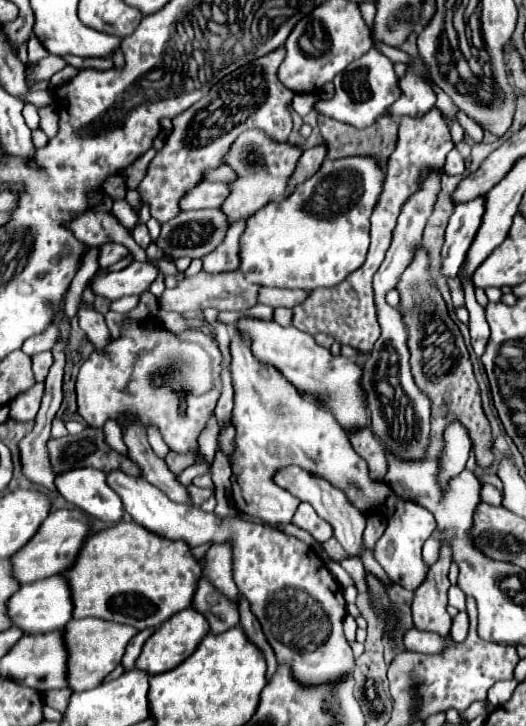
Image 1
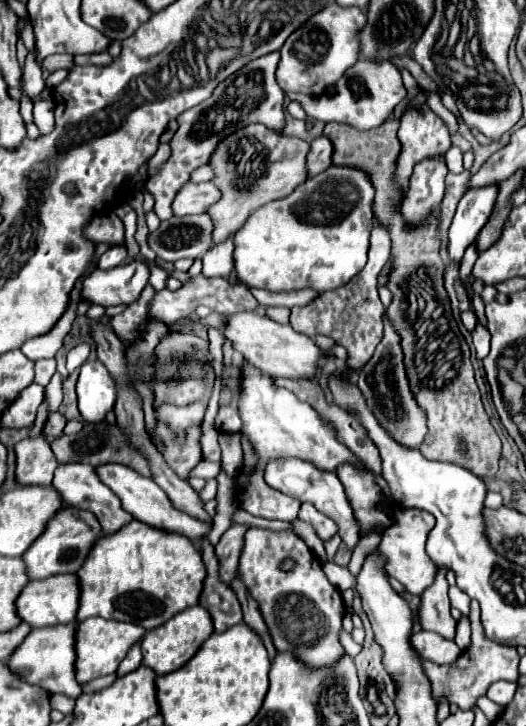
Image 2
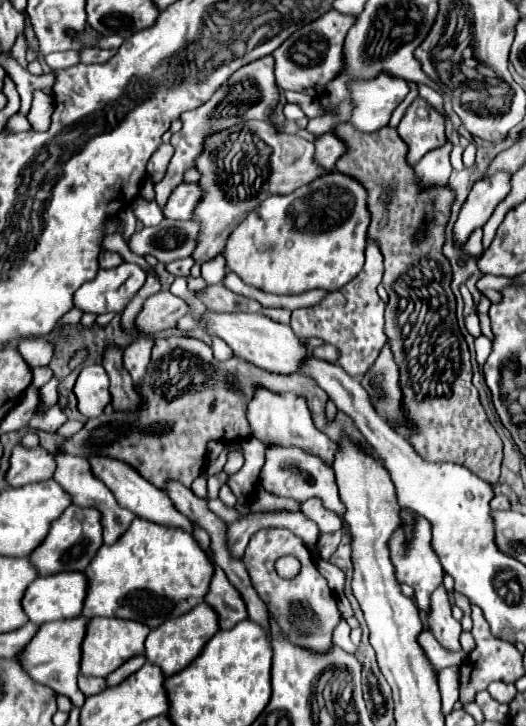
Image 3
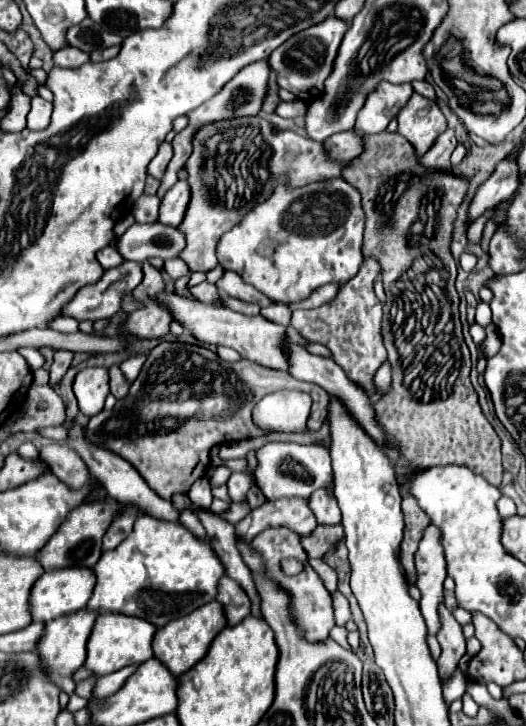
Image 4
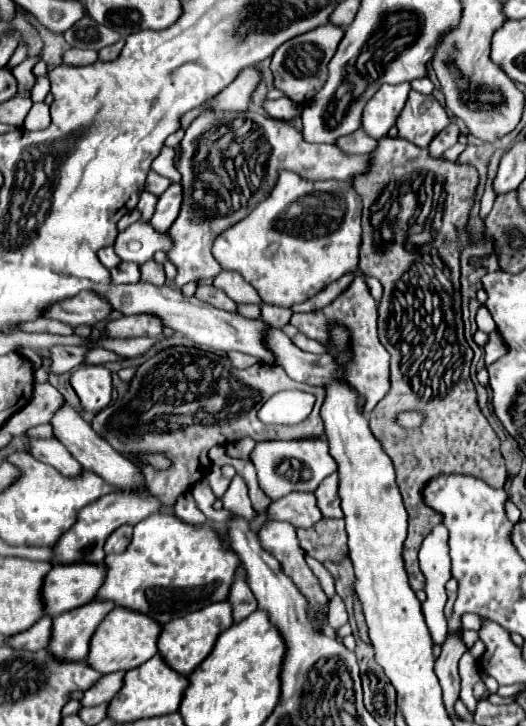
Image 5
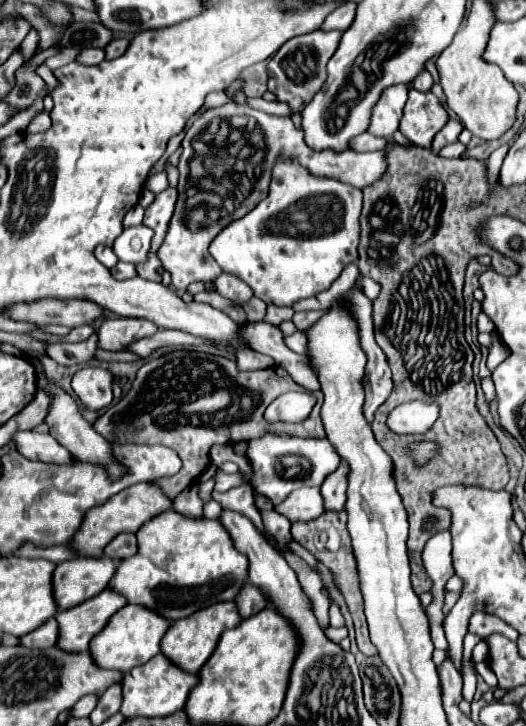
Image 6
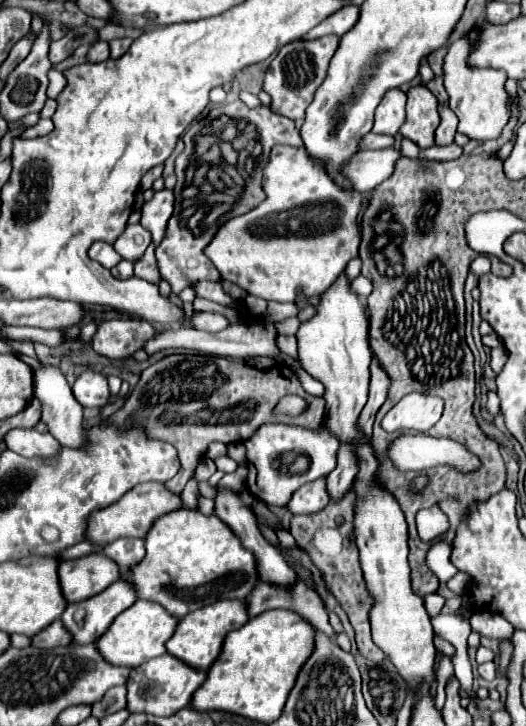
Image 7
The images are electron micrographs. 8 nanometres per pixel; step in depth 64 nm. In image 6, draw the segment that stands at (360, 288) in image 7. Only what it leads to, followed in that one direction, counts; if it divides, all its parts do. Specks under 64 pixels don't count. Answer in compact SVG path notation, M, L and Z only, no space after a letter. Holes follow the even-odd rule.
M360 276L357 280L357 285L360 286L361 290L363 289L364 294L371 300L374 300L378 297L380 293L380 285L371 278Z

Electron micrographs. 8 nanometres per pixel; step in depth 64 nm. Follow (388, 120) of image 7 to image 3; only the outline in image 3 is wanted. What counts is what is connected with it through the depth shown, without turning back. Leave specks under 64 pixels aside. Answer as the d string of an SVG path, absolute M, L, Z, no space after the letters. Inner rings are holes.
M380 74L376 80L366 80L366 82L352 82L350 84L352 90L352 98L356 100L356 108L352 112L352 124L360 130L360 132L376 132L380 128L384 128L392 116L392 112L396 110L396 106L406 98L406 94L410 92L408 84L404 80L392 80L390 76Z

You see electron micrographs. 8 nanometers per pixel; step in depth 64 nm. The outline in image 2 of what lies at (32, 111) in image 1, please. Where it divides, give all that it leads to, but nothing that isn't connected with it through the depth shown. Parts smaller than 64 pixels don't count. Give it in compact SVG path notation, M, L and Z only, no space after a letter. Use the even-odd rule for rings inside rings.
M20 78L20 90L22 90L22 100L20 100L20 114L22 114L23 120L26 120L26 123L33 122L33 103L30 98L28 98L28 94L24 92L24 82L22 82L22 78Z

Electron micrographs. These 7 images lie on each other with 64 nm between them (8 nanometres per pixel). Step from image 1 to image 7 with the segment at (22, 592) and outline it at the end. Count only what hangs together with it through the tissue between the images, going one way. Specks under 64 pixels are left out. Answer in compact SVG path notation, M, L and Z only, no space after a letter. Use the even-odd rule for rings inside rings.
M98 552L76 560L62 560L58 574L64 598L72 604L106 590L120 578L120 568L114 560Z

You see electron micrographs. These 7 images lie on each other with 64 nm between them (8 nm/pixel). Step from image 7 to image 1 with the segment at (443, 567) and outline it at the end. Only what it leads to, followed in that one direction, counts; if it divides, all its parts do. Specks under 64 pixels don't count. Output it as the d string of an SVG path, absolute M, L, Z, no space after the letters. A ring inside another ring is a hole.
M234 332L232 336L230 354L232 354L230 370L232 370L232 380L234 380L232 418L234 418L234 428L236 428L236 452L232 460L232 500L234 500L236 510L262 518L270 524L290 522L300 500L296 500L290 492L284 492L280 486L272 484L272 472L276 472L276 468L282 468L284 464L300 464L302 468L308 468L308 472L316 472L318 476L328 476L328 480L336 480L336 484L340 484L340 488L348 492L348 498L352 500L352 504L356 504L356 508L360 508L360 512L380 510L382 516L388 518L388 526L374 548L374 556L396 584L414 592L426 580L426 574L428 574L428 566L422 560L422 544L432 534L432 528L436 528L436 520L432 512L420 508L420 504L408 504L406 500L400 500L384 482L372 480L368 476L366 460L354 452L354 448L350 446L348 434L342 430L336 418L328 410L320 410L312 400L300 398L296 388L288 380L284 380L284 376L280 376L276 368L268 368L260 364L252 356L252 352L248 352L248 344L240 340L240 332Z

